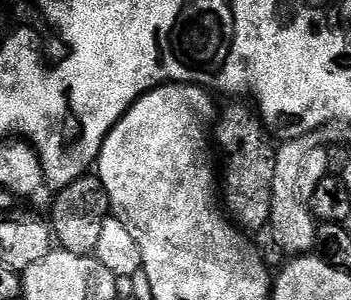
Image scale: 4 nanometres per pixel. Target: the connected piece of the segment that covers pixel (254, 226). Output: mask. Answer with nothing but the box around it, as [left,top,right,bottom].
[215,106,278,232]

